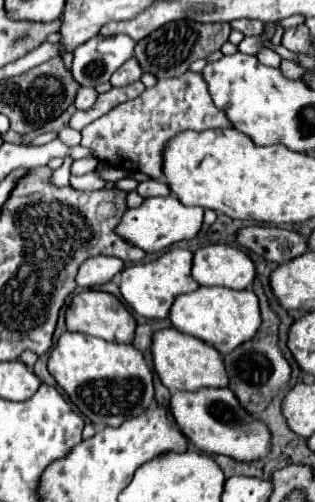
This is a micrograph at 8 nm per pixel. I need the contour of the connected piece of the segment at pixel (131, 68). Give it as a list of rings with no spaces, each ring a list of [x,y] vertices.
[[[132,57],[130,61],[126,61],[114,75],[112,75],[112,79],[110,79],[110,83],[112,83],[112,87],[122,87],[122,85],[130,85],[130,83],[134,83],[134,81],[138,81],[140,79],[140,75],[142,75],[142,71],[140,71],[140,65],[138,65],[138,61]]]

